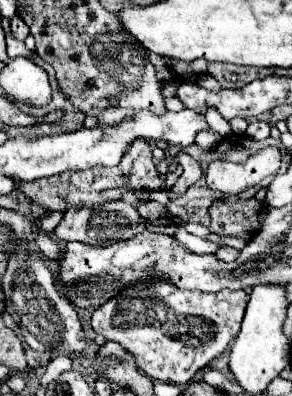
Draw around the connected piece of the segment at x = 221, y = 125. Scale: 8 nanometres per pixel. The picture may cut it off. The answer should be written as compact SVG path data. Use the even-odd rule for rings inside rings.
M208 108L208 110L206 110L206 118L208 118L208 122L210 122L210 128L212 128L214 132L218 132L220 136L230 136L230 134L232 134L230 124L216 112L216 108Z

